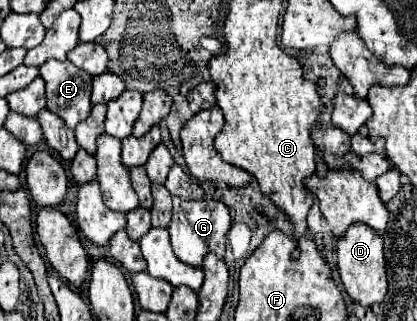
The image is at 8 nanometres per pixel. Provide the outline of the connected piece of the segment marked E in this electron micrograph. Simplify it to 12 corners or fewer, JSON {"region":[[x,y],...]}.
{"region":[[71,61],[39,71],[47,109],[75,129],[91,113],[91,81]]}

